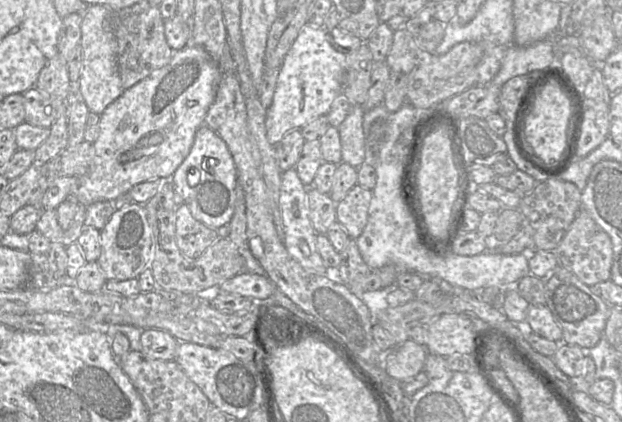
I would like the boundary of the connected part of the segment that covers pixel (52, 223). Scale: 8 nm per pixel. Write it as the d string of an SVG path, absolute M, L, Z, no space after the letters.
M78 204L78 209L69 229L60 227L56 209L43 209L37 222L36 230L45 236L51 243L60 243L65 247L76 243L84 229L87 206Z

